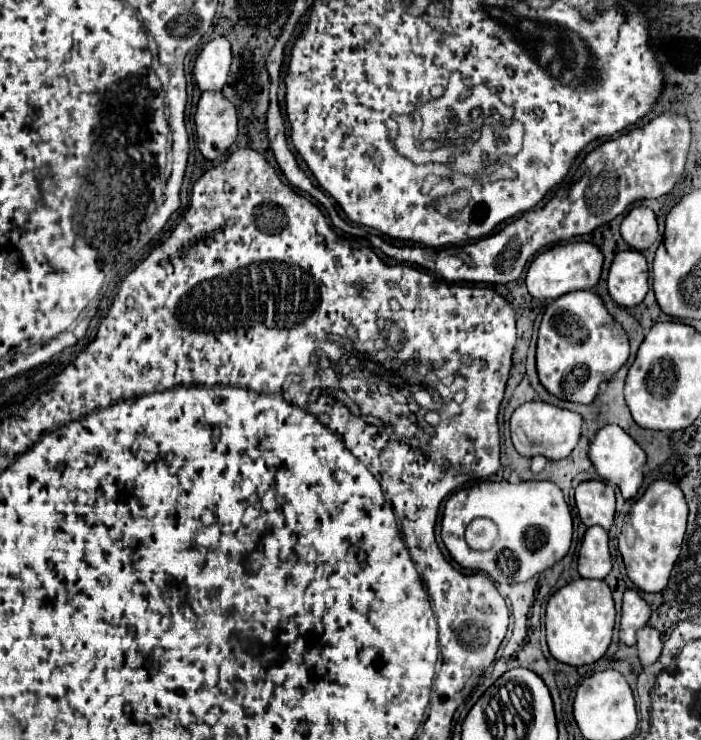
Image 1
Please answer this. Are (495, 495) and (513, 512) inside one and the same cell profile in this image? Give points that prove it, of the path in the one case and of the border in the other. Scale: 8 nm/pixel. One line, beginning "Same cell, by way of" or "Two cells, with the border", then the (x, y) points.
Same cell, by way of (504, 503)

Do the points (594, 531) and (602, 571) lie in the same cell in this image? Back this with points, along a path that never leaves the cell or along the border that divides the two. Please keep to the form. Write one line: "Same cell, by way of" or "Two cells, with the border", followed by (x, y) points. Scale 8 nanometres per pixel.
Same cell, by way of (591, 549)

